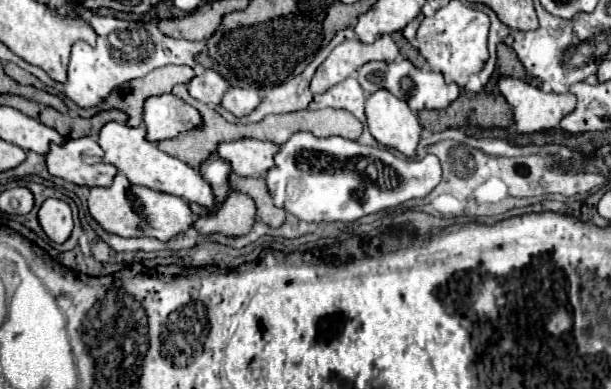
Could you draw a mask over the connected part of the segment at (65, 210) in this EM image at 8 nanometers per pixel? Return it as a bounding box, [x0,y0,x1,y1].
[39,199,73,243]

